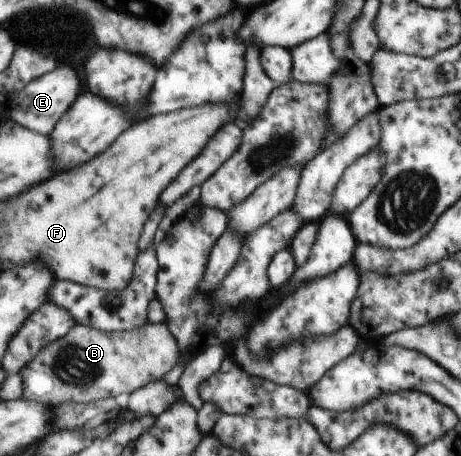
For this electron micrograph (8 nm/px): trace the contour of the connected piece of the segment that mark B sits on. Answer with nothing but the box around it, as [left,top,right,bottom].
[19,323,180,406]

